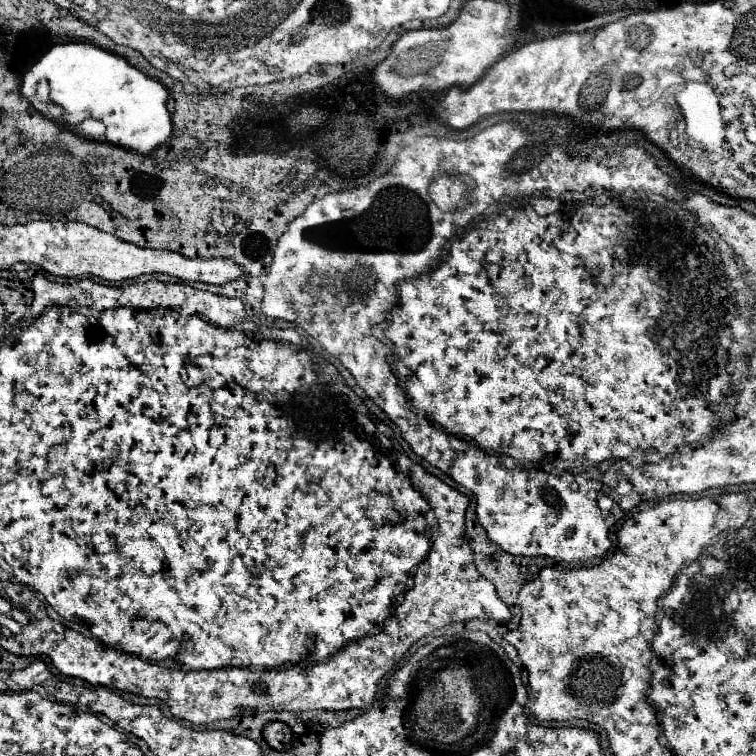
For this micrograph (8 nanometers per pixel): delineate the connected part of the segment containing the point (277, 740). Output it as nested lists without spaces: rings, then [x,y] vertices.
[[[269,722],[265,728],[263,728],[263,738],[265,742],[275,748],[275,750],[287,750],[291,746],[291,730],[287,724],[283,722]]]

